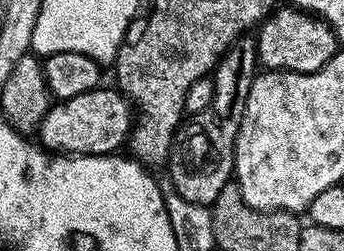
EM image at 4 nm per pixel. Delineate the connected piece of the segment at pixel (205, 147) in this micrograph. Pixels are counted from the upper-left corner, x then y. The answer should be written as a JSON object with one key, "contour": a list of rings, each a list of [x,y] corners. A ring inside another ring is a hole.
{"contour":[[[245,35],[235,41],[221,55],[220,62],[211,74],[214,83],[214,99],[206,111],[195,114],[192,121],[179,130],[170,154],[172,165],[171,188],[190,203],[211,207],[218,199],[218,191],[233,180],[236,167],[236,136],[246,111],[246,99],[250,87],[258,75],[256,43],[251,36]],[[188,125],[188,126],[187,126]]]}

